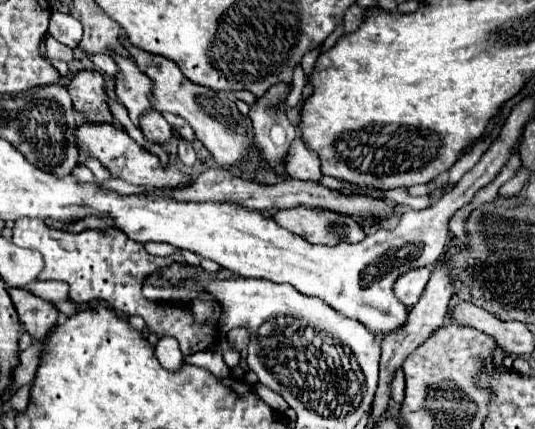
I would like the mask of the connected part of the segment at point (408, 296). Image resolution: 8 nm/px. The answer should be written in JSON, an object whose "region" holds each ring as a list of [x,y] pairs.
{"region":[[[428,267],[408,269],[406,273],[402,273],[402,275],[394,281],[394,295],[396,295],[406,307],[412,307],[412,305],[420,299],[422,291],[424,291],[424,287],[426,287],[426,283],[428,283],[428,279],[430,279],[430,269],[428,269]]]}

